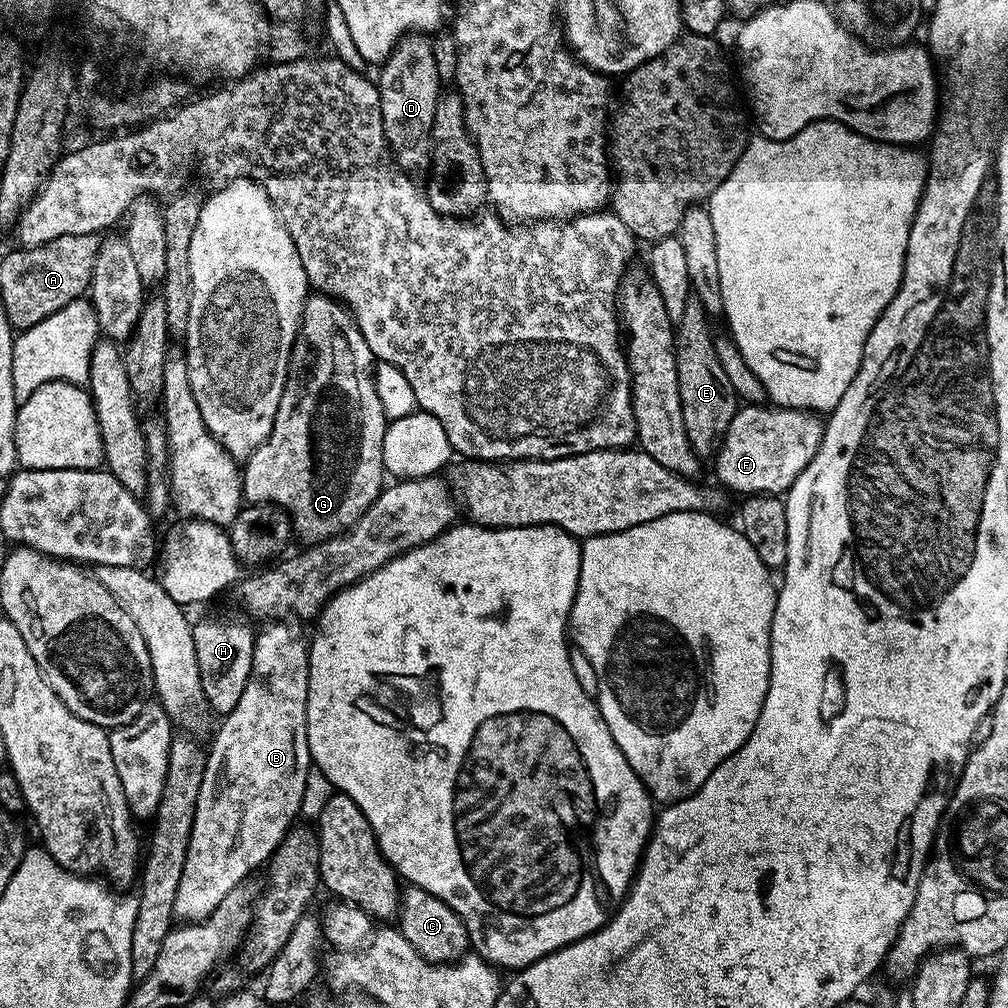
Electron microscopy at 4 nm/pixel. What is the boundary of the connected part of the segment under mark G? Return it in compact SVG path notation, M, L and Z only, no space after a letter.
M323 294L309 295L304 304L304 317L300 319L300 331L296 334L296 341L292 347L292 358L288 361L288 373L282 390L282 398L278 402L276 421L270 434L255 450L249 454L248 459L242 464L242 483L244 486L244 500L248 504L276 504L288 514L292 521L292 530L295 539L305 540L305 545L311 546L328 540L331 536L338 536L341 532L348 531L359 522L366 509L379 498L386 487L386 473L384 459L382 458L382 442L386 417L382 410L382 402L378 402L376 382L374 379L374 357L370 346L366 346L366 338L362 338L362 330L358 330L352 313L344 307L343 303L333 300Z

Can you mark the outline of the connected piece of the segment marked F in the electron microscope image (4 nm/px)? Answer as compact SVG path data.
M764 404L737 407L714 457L716 476L729 493L784 494L810 466L824 440L826 424L817 413L802 408Z

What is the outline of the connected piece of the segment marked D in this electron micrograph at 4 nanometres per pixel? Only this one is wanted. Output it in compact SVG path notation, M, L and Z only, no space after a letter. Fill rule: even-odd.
M424 34L402 37L379 72L378 87L384 136L388 139L394 163L409 174L416 174L419 168L427 169L432 162L434 106L442 91L442 83L434 62L432 40Z

